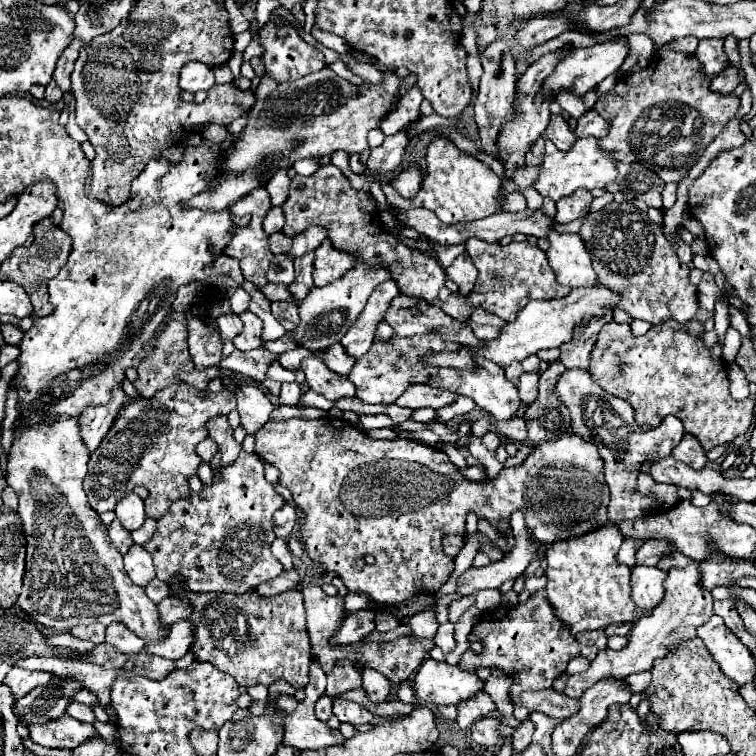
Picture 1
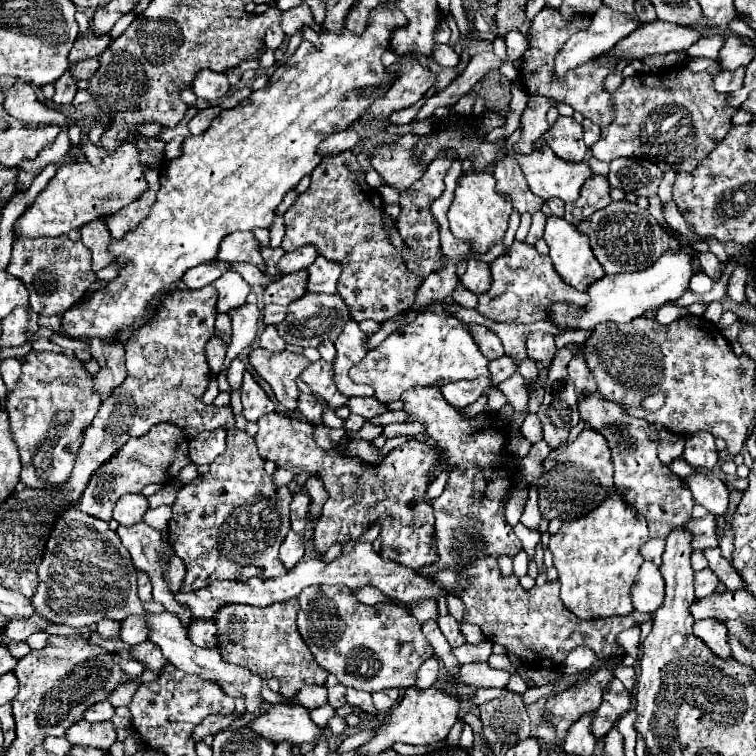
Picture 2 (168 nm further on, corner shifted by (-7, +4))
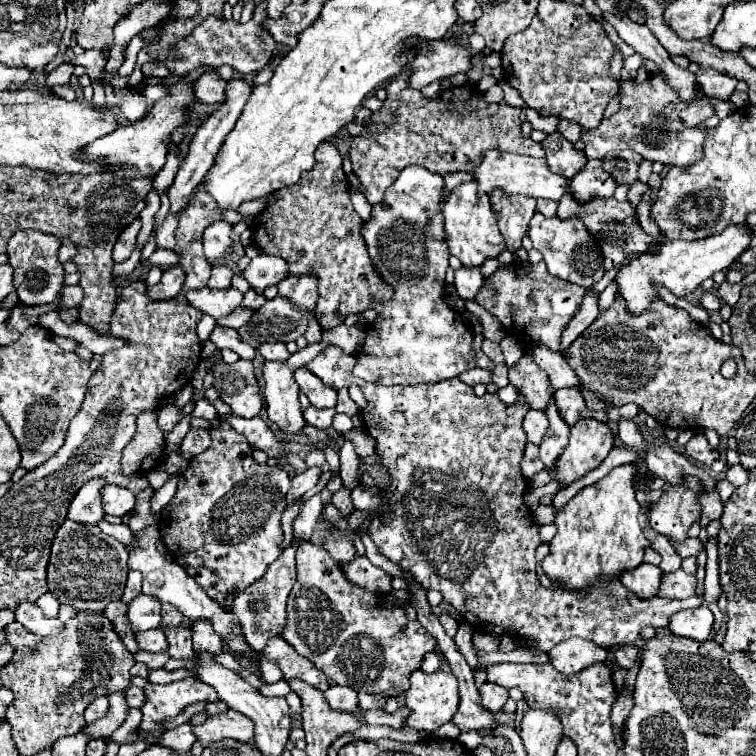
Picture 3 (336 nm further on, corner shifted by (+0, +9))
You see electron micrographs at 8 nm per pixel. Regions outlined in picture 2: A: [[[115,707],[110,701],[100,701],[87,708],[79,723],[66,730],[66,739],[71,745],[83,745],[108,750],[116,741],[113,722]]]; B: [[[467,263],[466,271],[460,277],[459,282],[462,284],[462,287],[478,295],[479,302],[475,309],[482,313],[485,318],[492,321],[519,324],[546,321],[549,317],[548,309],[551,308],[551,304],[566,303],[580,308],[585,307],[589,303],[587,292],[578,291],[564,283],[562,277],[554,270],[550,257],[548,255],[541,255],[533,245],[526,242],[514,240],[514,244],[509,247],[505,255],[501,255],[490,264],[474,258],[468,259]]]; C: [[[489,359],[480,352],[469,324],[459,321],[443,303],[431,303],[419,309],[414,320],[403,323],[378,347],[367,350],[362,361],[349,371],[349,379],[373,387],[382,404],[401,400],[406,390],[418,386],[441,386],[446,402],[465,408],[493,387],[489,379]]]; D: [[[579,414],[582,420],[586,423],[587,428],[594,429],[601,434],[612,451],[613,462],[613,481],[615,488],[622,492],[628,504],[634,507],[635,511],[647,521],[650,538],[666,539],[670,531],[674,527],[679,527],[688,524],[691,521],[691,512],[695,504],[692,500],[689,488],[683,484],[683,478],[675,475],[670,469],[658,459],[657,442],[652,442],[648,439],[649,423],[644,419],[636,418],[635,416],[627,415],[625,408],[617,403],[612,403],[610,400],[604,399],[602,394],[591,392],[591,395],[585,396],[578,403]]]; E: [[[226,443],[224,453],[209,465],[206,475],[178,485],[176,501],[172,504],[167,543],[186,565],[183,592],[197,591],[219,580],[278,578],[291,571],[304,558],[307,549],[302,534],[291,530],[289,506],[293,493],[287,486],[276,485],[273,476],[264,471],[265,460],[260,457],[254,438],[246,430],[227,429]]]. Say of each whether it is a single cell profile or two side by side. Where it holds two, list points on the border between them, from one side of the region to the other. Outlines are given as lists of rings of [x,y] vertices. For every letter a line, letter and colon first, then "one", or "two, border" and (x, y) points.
A: two, border (83, 718), (89, 722), (110, 720)
B: two, border (489, 264), (491, 275), (489, 288), (478, 295)
C: two, border (488, 378), (482, 376), (471, 379), (462, 378), (457, 381), (447, 382), (441, 386)
D: one
E: two, border (290, 529), (285, 534), (278, 549), (281, 563), (287, 570)

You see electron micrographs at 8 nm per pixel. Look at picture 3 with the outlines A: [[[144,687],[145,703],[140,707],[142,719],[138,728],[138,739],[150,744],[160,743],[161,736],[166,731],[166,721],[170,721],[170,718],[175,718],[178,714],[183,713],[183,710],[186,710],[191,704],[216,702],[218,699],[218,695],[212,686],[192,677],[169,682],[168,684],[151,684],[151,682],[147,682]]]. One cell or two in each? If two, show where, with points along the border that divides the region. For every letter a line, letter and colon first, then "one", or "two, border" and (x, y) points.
A: one

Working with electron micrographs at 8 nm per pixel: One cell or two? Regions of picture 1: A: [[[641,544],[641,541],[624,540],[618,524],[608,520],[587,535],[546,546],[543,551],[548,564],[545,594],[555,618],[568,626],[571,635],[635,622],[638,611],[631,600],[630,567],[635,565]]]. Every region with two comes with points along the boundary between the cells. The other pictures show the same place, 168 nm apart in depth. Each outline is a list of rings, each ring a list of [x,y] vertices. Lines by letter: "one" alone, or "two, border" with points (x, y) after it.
A: two, border (624, 540), (616, 552), (615, 558), (629, 568)

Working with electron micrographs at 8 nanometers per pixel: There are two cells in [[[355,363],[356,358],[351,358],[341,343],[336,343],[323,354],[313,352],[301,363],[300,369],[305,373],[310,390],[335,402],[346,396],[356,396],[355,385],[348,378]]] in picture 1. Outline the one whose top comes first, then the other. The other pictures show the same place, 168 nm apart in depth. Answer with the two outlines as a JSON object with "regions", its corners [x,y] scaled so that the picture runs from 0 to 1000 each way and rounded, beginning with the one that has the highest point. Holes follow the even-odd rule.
{"regions":[[[[451,454],[431,460],[431,464],[427,468],[421,468],[421,471],[434,485],[452,499],[460,499],[466,484],[471,480],[471,474],[464,474]]],[[[415,466],[398,480],[397,488],[403,493],[409,515],[440,532],[458,524],[471,524],[468,507],[443,493]]]]}

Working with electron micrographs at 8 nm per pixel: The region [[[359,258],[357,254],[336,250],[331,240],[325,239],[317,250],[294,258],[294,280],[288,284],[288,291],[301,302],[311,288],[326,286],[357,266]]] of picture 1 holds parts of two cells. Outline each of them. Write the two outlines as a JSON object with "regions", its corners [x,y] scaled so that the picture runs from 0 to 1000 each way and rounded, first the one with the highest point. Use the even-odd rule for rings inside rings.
{"regions":[[[[430,316],[417,331],[414,357],[415,380],[427,380],[458,362],[466,353],[474,351],[475,339],[460,336],[459,332],[444,331],[438,317]]],[[[417,331],[410,336],[399,337],[399,341],[389,341],[389,370],[381,376],[381,385],[393,399],[406,393],[415,380],[414,357]]]]}

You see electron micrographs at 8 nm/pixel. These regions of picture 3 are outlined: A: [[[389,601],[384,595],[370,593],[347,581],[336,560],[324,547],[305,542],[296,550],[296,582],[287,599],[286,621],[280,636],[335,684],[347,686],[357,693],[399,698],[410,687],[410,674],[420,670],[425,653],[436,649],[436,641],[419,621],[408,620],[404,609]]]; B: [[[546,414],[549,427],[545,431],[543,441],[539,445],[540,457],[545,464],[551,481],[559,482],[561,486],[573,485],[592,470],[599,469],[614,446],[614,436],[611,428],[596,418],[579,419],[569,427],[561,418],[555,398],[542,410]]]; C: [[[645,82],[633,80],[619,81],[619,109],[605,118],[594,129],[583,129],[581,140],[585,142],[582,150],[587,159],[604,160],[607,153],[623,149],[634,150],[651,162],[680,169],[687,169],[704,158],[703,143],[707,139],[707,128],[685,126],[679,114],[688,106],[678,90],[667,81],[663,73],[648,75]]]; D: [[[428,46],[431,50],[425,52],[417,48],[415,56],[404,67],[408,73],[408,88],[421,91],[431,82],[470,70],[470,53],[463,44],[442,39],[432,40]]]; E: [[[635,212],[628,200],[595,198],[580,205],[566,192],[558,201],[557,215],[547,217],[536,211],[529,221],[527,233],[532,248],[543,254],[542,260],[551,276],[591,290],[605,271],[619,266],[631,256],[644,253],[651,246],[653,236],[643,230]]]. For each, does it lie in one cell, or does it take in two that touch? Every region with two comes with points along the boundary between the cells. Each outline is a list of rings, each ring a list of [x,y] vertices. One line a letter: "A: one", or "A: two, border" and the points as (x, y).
A: one
B: two, border (570, 427), (567, 442), (548, 471)
C: one
D: one
E: two, border (556, 216), (579, 219), (599, 245), (602, 265), (606, 270)

